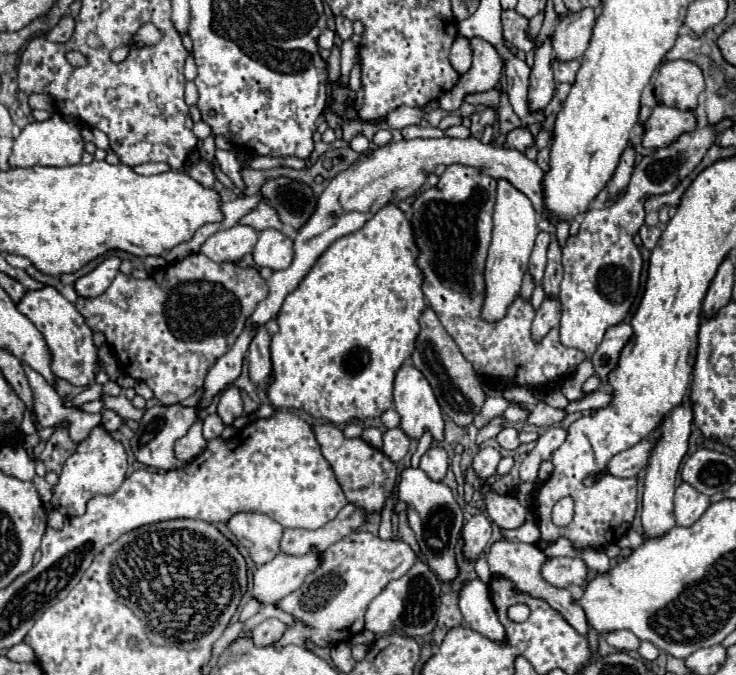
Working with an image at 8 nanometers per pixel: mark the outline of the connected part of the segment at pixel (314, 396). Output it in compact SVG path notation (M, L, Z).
M388 205L368 219L356 233L336 239L318 257L300 285L286 295L276 317L280 329L272 335L270 343L272 381L266 391L268 401L276 409L300 409L316 419L326 419L336 425L344 425L354 417L380 417L392 407L394 375L412 355L420 331L418 317L424 307L420 271L416 271L412 225L396 205Z

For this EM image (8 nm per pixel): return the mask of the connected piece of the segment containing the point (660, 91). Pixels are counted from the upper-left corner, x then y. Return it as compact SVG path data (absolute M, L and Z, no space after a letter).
M666 61L658 69L654 95L658 103L682 111L696 109L698 95L704 91L704 77L690 61Z

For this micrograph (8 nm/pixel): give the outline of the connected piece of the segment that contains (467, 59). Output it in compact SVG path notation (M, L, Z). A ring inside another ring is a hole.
M458 35L452 49L450 49L450 63L456 67L458 73L466 73L472 65L472 49L468 47L468 39Z

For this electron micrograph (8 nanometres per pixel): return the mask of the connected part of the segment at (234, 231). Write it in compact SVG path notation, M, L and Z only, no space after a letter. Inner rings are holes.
M238 223L230 229L210 235L200 251L216 263L222 263L222 261L234 263L234 261L242 259L244 255L252 253L256 241L258 241L258 231L252 229L250 225Z

